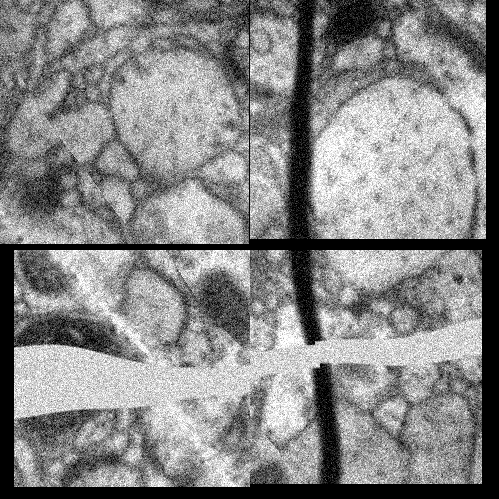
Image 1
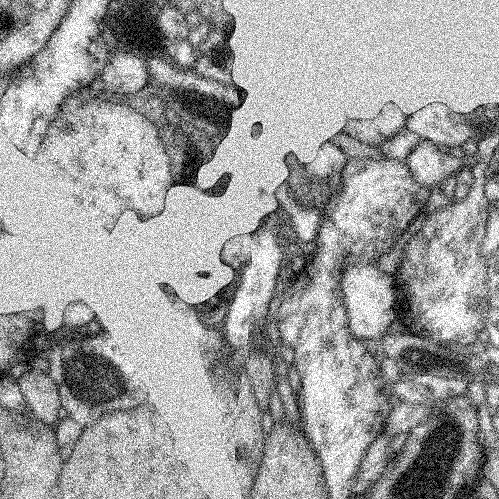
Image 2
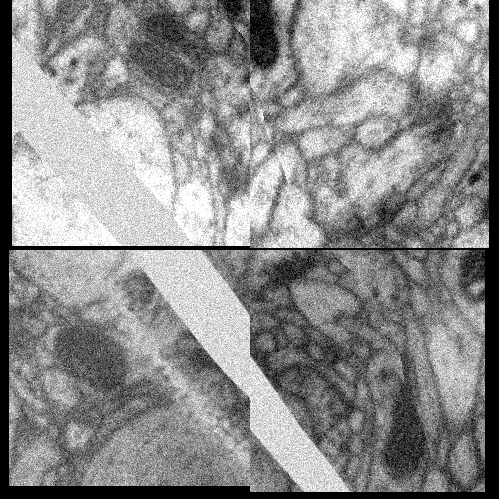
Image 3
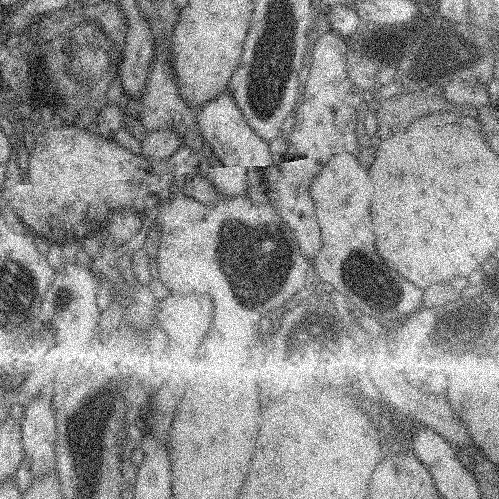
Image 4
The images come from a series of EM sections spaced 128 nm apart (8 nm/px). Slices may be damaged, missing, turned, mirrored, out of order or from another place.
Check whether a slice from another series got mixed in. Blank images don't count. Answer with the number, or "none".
none

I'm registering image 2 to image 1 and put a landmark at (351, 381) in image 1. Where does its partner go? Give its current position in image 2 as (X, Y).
(102, 393)

